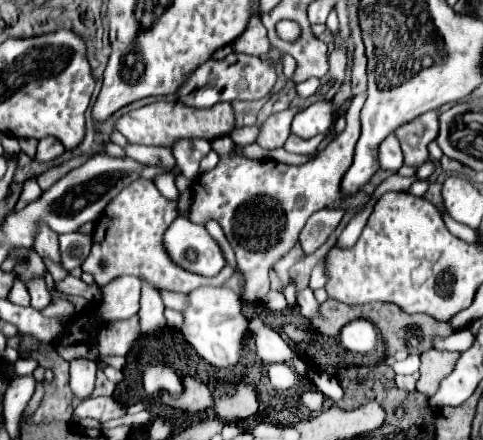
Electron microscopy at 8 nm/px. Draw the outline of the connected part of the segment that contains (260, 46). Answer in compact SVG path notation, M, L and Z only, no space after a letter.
M260 16L252 18L248 30L232 44L234 52L250 52L254 56L266 56L270 50L270 42L266 38L266 30L260 22Z

